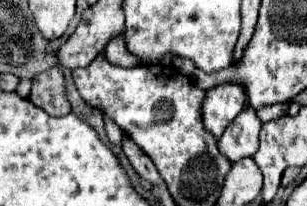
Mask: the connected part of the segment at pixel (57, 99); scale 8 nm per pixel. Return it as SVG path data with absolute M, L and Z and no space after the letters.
M53 67L37 75L33 79L29 101L53 117L63 117L71 113L71 105L65 97L65 81L61 69Z

